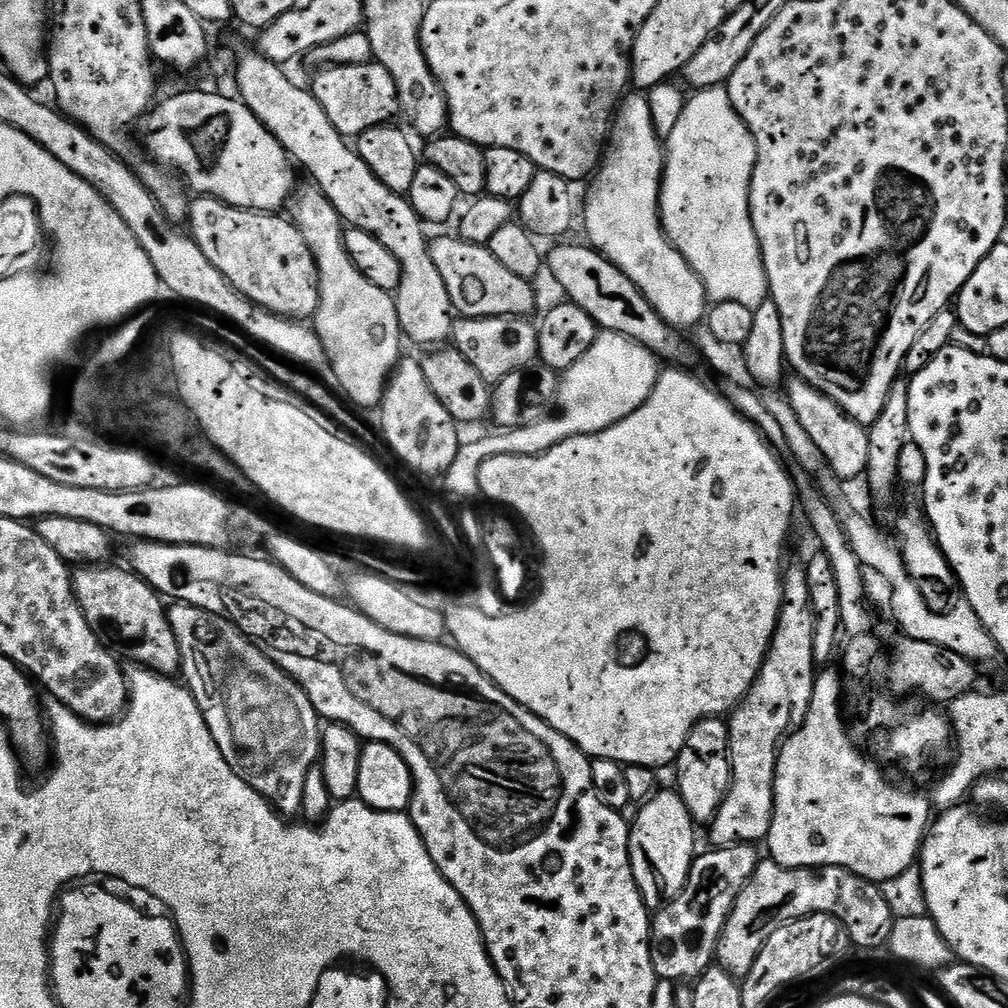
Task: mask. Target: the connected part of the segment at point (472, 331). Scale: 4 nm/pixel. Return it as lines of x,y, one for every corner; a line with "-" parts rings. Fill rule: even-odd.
460,316
453,319
450,344
474,370
478,370
478,374
482,374
482,378
495,382
506,378
506,374
514,374
514,370
529,367
537,359
538,328
527,316

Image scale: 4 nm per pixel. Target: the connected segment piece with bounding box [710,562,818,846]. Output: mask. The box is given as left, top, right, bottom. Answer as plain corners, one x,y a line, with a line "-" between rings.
789,563
784,570
784,601
780,607
780,617
776,623
766,658
762,662
762,670
758,674
758,678
754,678
748,693
732,709
726,720
728,754
732,758
732,785
710,825
713,845
756,844
767,837
772,825
772,811
776,809
774,774
780,745
784,743
790,730
804,723
810,706
810,698
814,694
814,682
817,675
818,665
814,658
814,614
810,602
810,586
806,582
804,564

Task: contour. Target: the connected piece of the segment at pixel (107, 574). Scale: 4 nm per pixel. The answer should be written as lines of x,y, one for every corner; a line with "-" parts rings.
88,562
72,572
72,589
86,622
98,634
105,628
136,659
137,665
151,668
161,676
175,677
180,672
180,651
165,601
135,572
110,565

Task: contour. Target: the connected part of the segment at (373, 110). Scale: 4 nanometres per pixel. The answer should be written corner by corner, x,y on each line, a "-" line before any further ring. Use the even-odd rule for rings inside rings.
330,64
317,72
320,73
310,83
310,91
314,98
318,98
322,110
326,110
330,122
334,122
334,130
338,130
344,137
361,136
366,130
395,121
401,115
398,87
389,70
382,64

